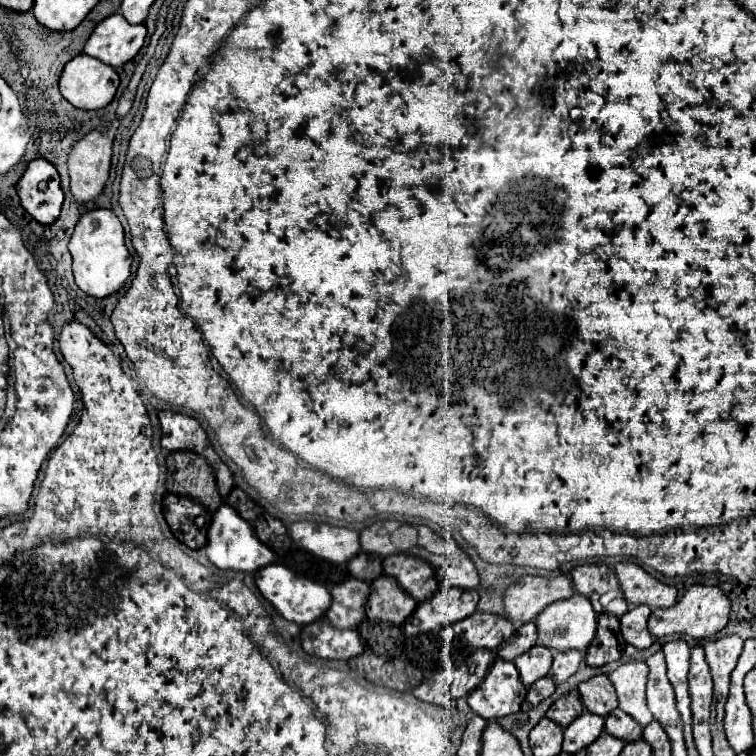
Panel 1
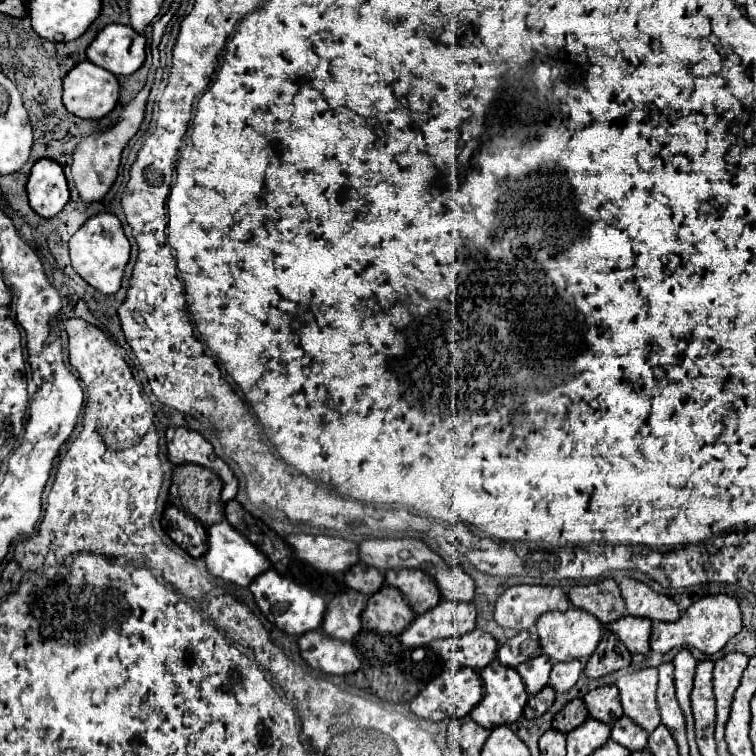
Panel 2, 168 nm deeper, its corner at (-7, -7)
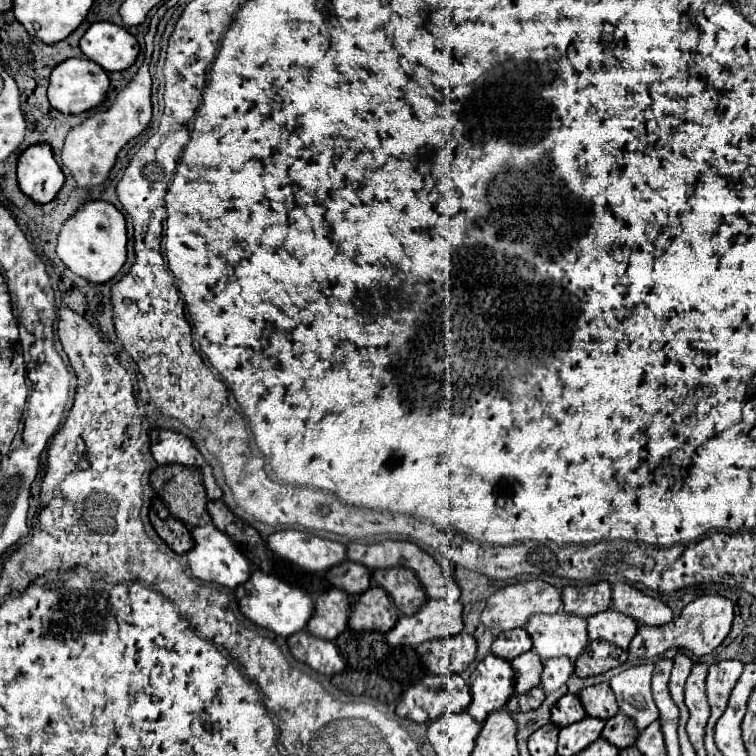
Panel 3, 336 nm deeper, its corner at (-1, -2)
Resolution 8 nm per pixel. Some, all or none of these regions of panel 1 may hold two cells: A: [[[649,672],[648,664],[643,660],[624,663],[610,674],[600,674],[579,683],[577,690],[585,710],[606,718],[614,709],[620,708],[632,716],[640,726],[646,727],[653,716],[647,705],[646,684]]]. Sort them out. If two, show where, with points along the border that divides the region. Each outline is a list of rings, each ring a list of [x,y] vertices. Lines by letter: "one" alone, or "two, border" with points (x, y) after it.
A: two, border (609, 674), (608, 677), (613, 686), (619, 707)

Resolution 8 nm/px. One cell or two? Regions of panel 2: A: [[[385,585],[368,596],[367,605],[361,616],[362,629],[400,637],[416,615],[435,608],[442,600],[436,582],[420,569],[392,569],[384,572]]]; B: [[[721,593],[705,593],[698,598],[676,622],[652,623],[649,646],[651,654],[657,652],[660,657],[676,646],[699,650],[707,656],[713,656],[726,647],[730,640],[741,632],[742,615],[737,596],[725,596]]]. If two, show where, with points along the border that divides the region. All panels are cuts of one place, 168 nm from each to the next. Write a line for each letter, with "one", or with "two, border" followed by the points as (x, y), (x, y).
A: two, border (385, 585), (394, 587), (405, 599), (415, 615)
B: one

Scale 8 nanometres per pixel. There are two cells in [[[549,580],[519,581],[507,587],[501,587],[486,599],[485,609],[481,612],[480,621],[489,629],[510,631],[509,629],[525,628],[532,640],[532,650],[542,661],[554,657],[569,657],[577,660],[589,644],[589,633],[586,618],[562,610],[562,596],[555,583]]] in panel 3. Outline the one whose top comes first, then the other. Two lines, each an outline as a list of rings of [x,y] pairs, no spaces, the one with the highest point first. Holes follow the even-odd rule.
[[[549,580],[519,581],[507,587],[501,587],[499,591],[493,592],[486,599],[485,609],[481,612],[480,621],[489,629],[499,631],[510,631],[509,629],[525,628],[527,621],[537,613],[553,614],[562,610],[562,596],[555,583],[548,583]]]
[[[537,613],[526,623],[525,629],[532,640],[532,650],[542,661],[554,657],[577,660],[589,644],[586,618],[567,613]]]

